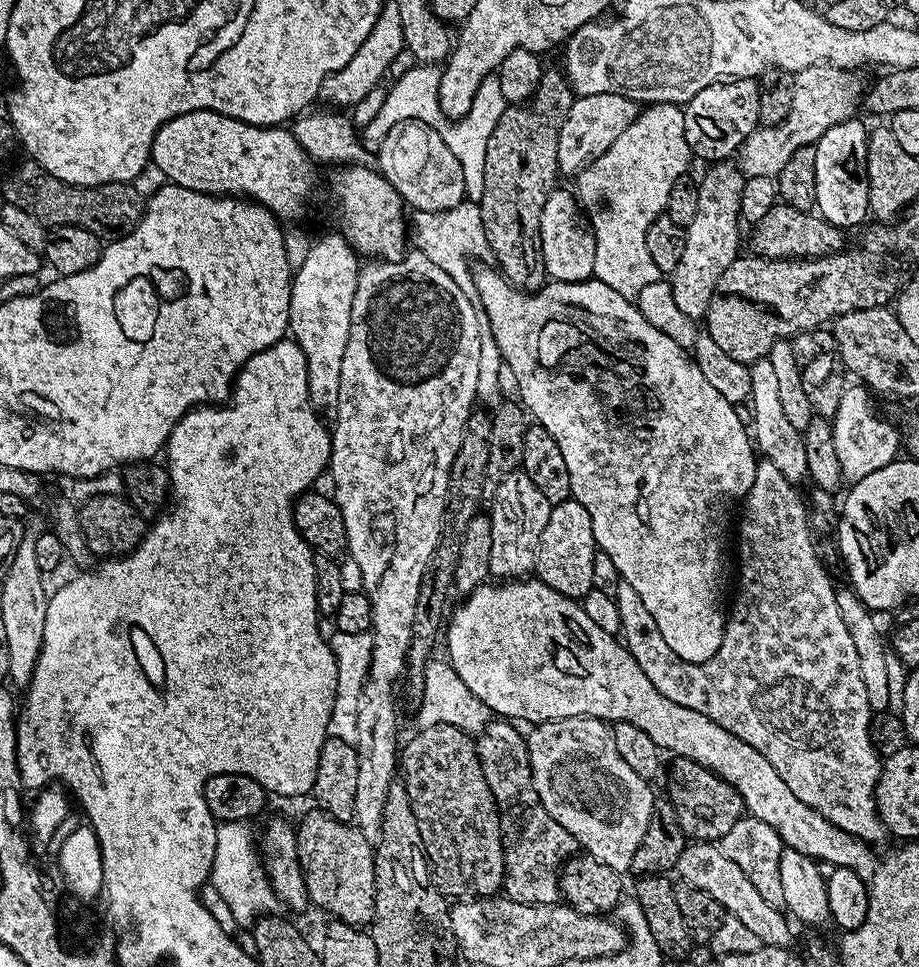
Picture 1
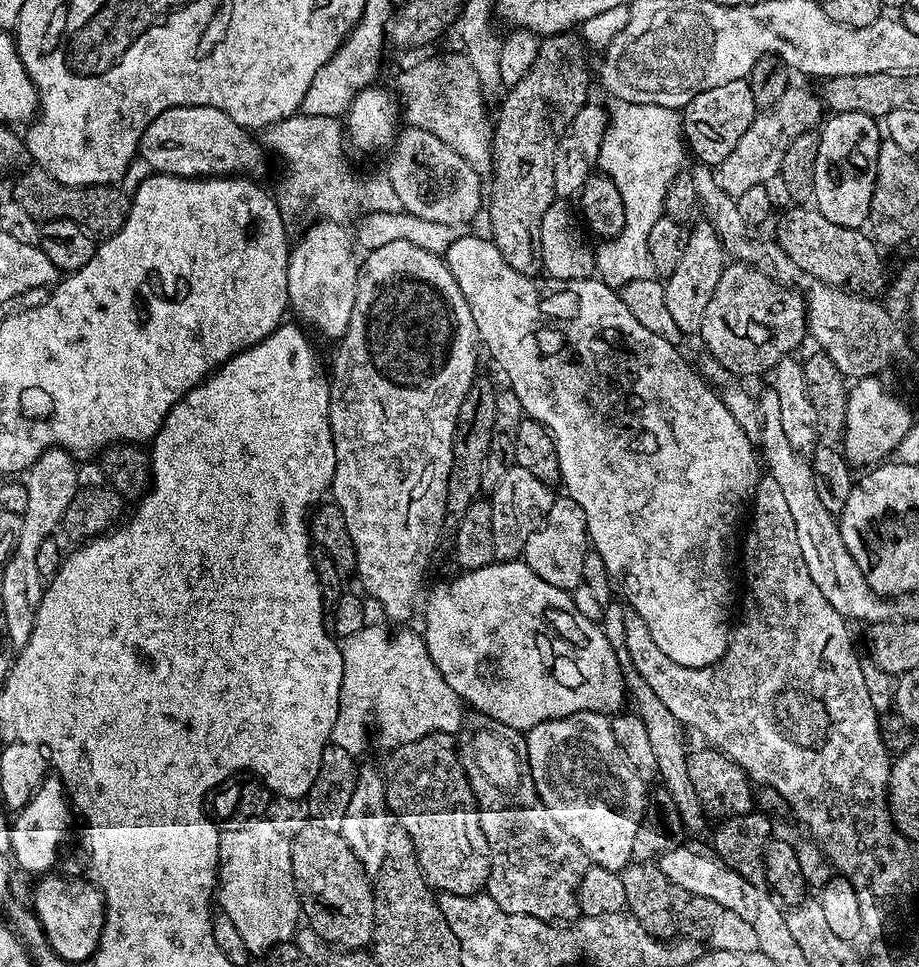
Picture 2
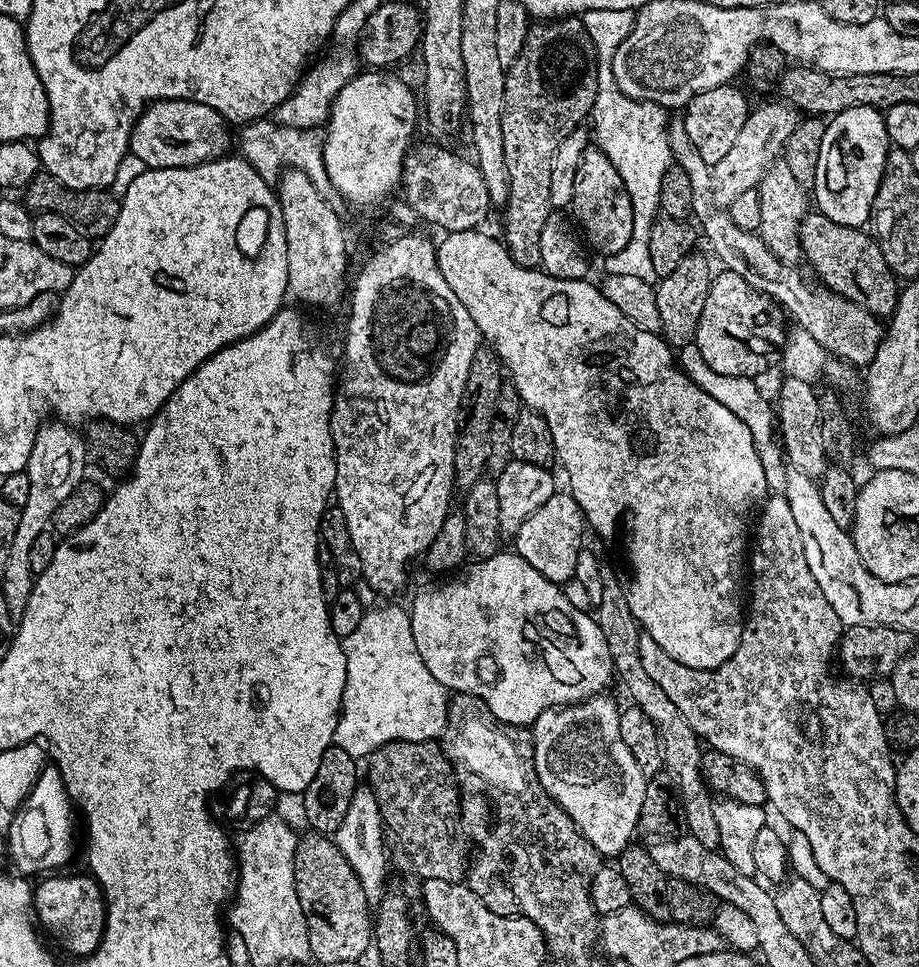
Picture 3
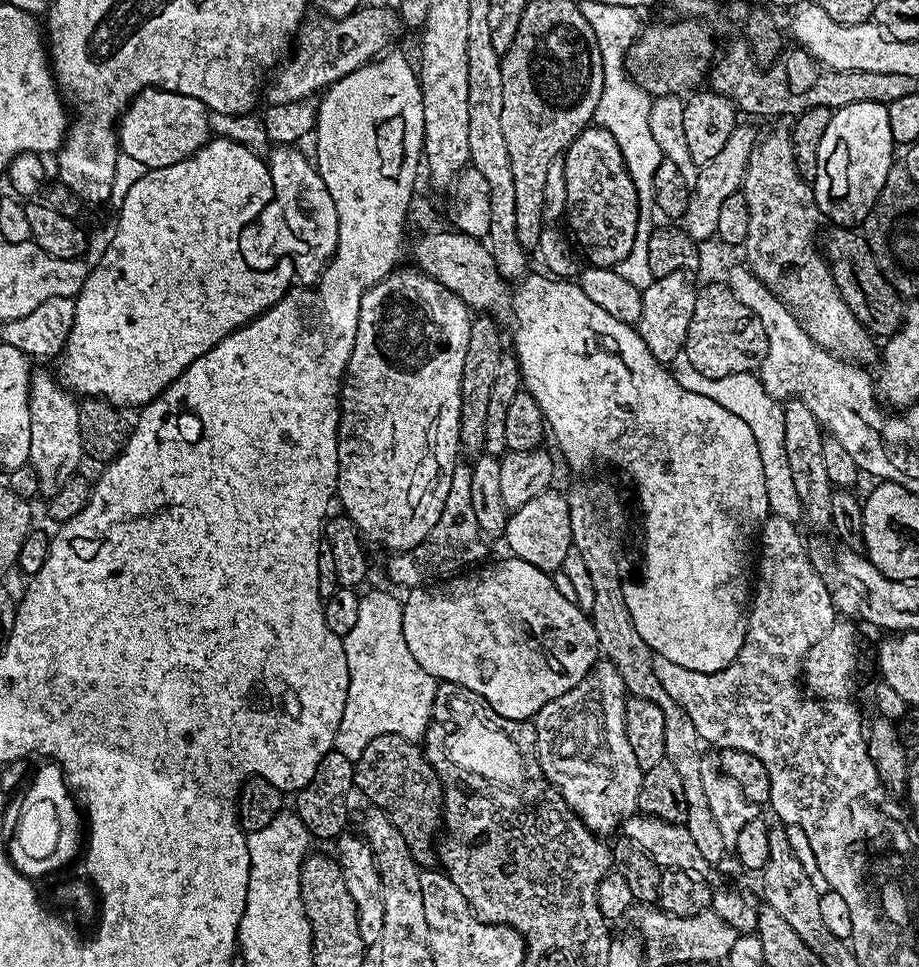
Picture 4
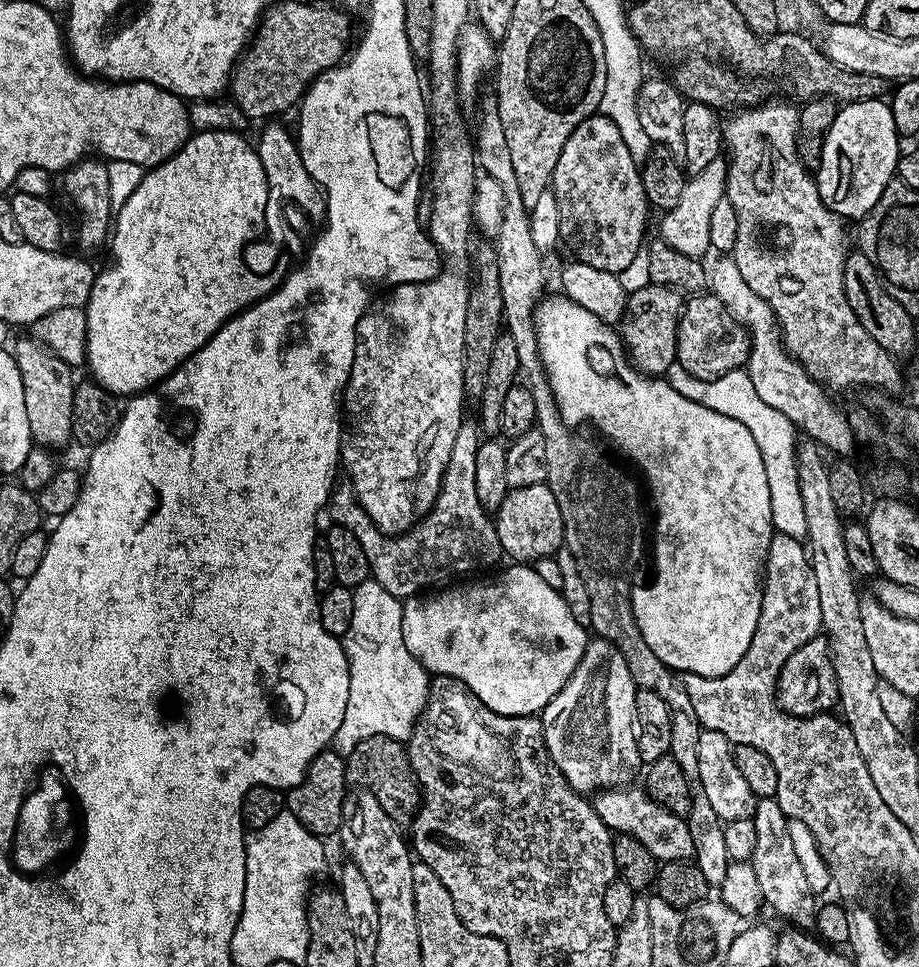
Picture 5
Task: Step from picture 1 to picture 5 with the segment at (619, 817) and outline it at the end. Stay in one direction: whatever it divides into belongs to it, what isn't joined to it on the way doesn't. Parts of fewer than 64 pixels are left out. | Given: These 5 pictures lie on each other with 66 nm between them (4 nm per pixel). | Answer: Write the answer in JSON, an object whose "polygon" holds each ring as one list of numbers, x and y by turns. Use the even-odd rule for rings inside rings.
{"polygon":[[589,639,586,650,566,686,544,707,546,750,578,793,619,788,633,783,632,771,641,767,636,741,634,698,638,689,630,678,626,658,609,640]]}

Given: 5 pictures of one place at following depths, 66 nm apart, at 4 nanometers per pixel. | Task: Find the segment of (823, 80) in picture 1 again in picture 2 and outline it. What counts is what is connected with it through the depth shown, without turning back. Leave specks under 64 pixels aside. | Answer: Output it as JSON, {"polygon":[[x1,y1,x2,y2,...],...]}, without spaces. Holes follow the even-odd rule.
{"polygon":[[788,87,777,104,761,111,754,118,750,130,738,138,738,146,734,146,734,150,730,150,730,154,726,154,724,161,715,169,716,181,721,190,735,198,750,190,750,186,768,184,772,179,775,181,779,177,786,148,794,138,803,132,813,131,821,123,820,110,822,111,821,98,815,91]]}

